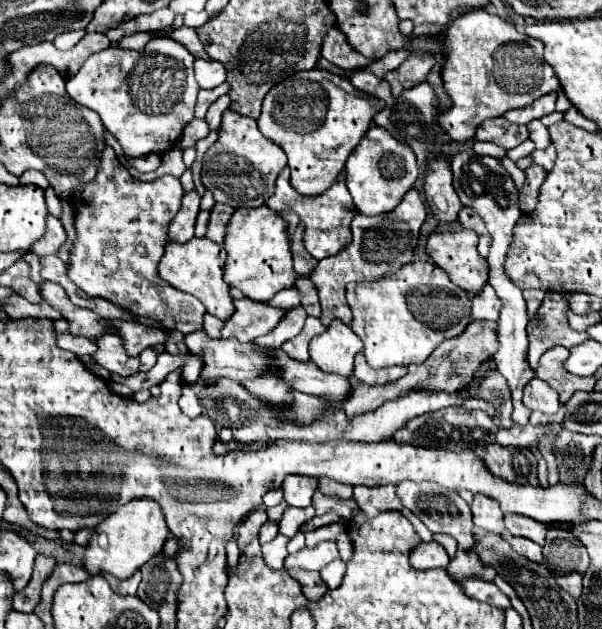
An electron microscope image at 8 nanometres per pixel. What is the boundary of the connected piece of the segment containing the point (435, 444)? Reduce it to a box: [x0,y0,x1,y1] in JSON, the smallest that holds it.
[390,407,498,451]

